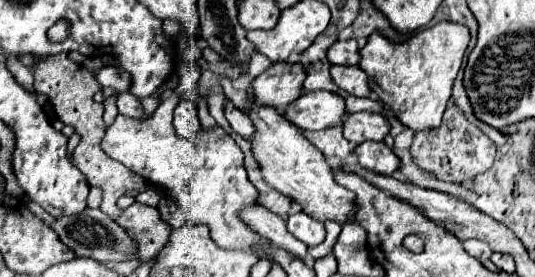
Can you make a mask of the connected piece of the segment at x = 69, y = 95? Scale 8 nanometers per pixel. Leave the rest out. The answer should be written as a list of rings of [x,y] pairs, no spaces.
[[[65,52],[55,54],[55,56],[47,56],[35,68],[35,92],[47,94],[49,102],[53,104],[53,110],[55,110],[57,118],[63,124],[75,126],[77,134],[81,134],[81,142],[73,152],[73,164],[87,176],[91,186],[103,188],[101,210],[109,218],[117,220],[117,216],[121,214],[121,208],[117,206],[117,198],[132,189],[143,192],[147,190],[149,184],[145,178],[141,178],[139,174],[131,172],[129,168],[125,168],[123,164],[119,164],[117,160],[113,160],[113,158],[105,156],[105,152],[101,152],[101,136],[105,136],[103,104],[97,104],[93,100],[93,96],[99,92],[99,88],[101,86],[97,84],[95,74],[89,72],[85,66],[75,64]]]

